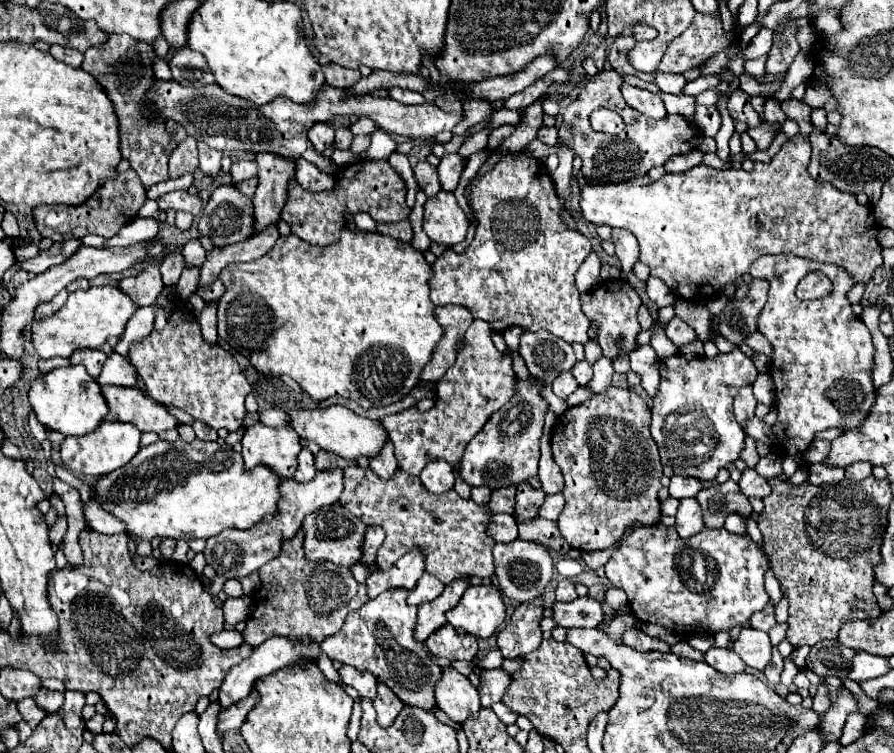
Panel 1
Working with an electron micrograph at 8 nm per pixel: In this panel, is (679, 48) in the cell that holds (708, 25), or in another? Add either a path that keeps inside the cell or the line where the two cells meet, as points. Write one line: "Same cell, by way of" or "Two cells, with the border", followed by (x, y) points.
Same cell, by way of (713, 28), (694, 51)

